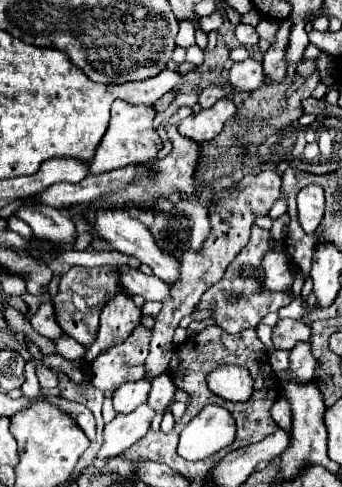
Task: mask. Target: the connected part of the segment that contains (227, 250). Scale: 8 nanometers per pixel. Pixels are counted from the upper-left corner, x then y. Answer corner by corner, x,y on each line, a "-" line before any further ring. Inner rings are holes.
260,171
244,175
240,181
232,183
228,189
218,191
212,197
210,203
210,219
212,219
212,231
208,235
208,243
194,253
186,251
180,267
178,281
170,287
170,299
164,303
162,311
156,317
156,325
152,329
152,343
150,343
150,355
148,355
148,375
156,377
168,369
168,363
172,359
172,337
178,327
178,323
194,313
196,303
200,301
202,293
210,289
214,283
218,283
226,271
226,267
234,261
234,257
240,253
240,249
250,239
250,227
254,225
254,219
260,215
268,215
270,207
280,197
280,175
276,171

